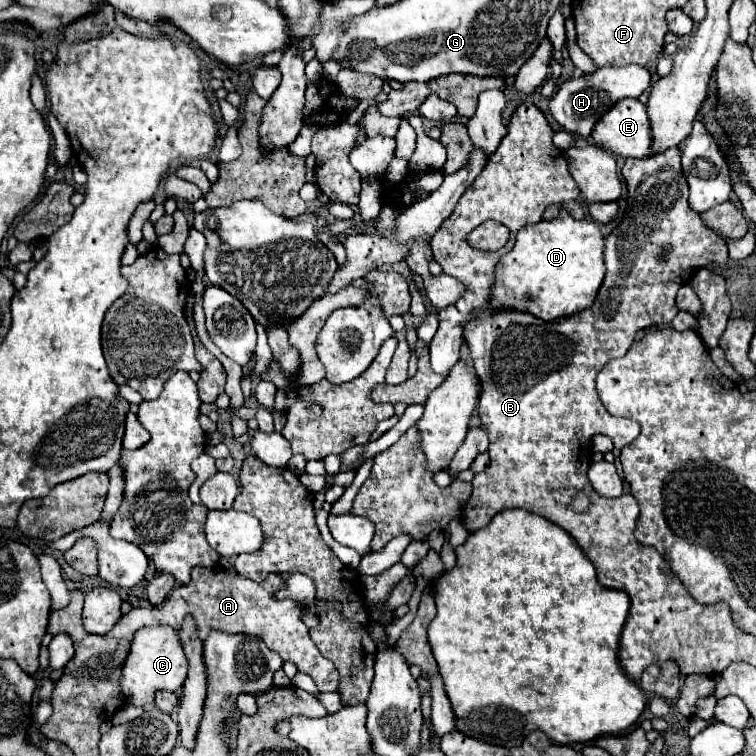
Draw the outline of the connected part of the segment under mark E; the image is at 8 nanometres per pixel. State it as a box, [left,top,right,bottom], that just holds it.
[591,100,651,158]

